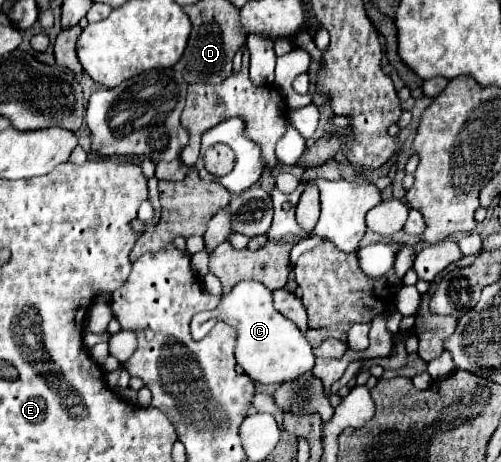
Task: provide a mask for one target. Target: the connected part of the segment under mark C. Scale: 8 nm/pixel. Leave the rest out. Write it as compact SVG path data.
M241 281L227 295L221 297L217 307L217 321L225 321L233 325L239 333L235 357L237 363L245 369L245 373L263 385L283 383L285 379L297 379L301 373L313 369L315 357L311 353L311 345L305 335L297 331L297 327L285 319L275 307L271 299L271 291L259 281Z

